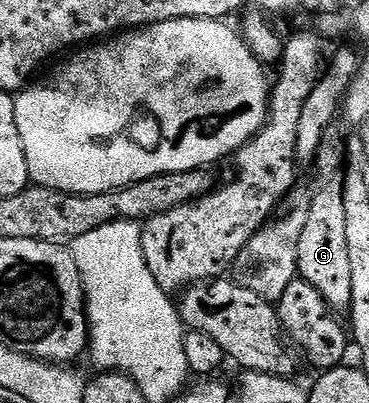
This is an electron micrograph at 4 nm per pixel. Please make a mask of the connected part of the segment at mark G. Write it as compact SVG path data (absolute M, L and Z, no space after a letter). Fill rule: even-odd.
M326 183L315 197L309 198L308 225L300 238L297 276L312 283L335 311L346 311L352 299L352 266L348 255L347 219L341 184Z

